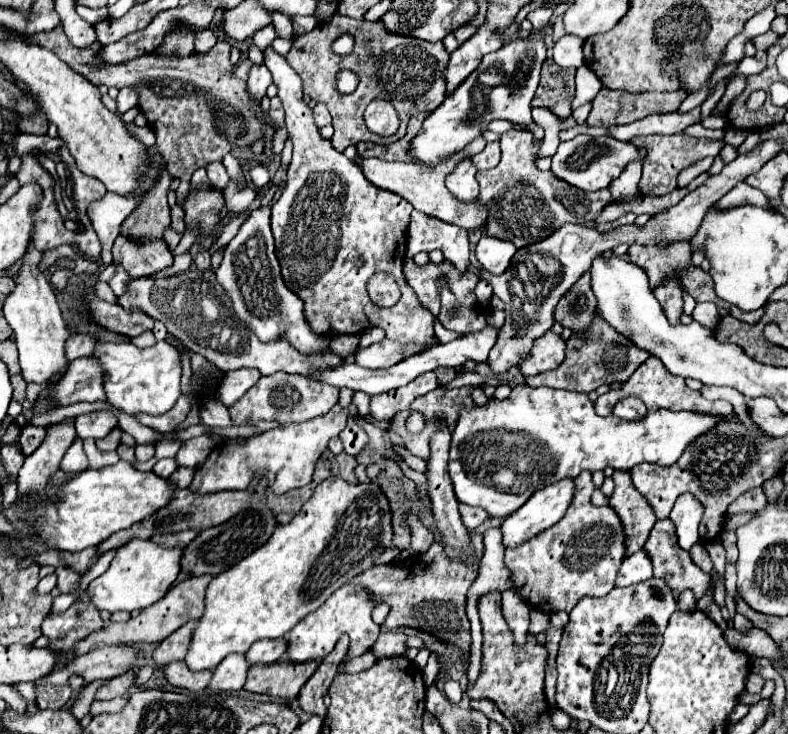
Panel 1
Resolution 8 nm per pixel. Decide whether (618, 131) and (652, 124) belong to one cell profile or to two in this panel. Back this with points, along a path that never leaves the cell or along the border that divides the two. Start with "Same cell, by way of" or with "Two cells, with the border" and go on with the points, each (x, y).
Same cell, by way of (635, 126)

